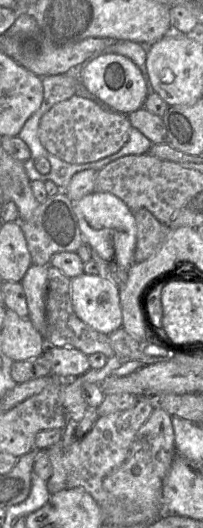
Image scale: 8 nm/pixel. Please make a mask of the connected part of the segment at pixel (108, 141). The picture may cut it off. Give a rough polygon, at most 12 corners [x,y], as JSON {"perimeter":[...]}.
{"perimeter":[[73,95],[40,119],[38,137],[70,164],[118,152],[124,114]]}

